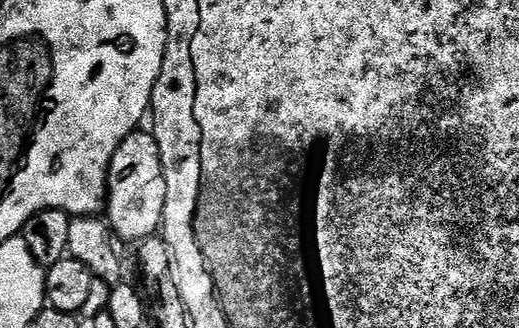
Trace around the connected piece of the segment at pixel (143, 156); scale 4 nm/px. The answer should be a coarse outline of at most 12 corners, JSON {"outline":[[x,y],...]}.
{"outline":[[150,131],[123,139],[105,216],[120,241],[163,227],[167,187]]}

